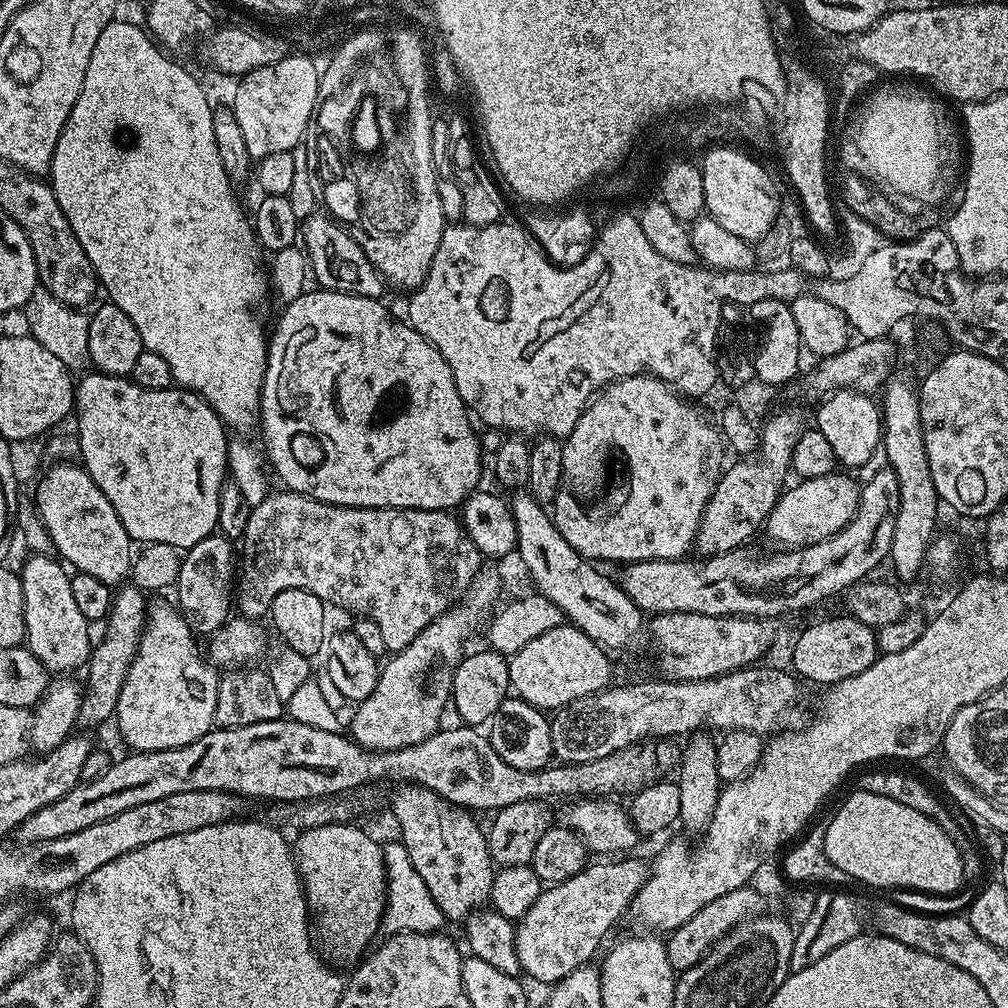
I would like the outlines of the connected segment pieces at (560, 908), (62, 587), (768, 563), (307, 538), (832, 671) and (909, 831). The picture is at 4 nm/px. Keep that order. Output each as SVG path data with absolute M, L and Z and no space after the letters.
M624 858L621 864L589 863L574 878L566 878L566 882L545 887L540 893L538 902L526 910L526 914L515 925L516 953L520 963L521 973L540 984L555 986L562 978L569 976L574 970L585 967L596 951L601 951L600 943L608 936L608 931L620 920L620 915L626 912L632 904L632 899L638 890L648 881L650 871L647 863L640 860Z
M32 554L28 557L30 558L25 562L24 568L19 569L22 602L26 610L26 646L32 651L34 658L38 658L38 662L42 662L42 666L48 668L49 673L72 674L75 668L83 669L92 654L94 639L92 640L92 632L88 629L91 628L90 622L82 618L82 613L74 602L74 594L70 590L72 577L69 569L59 559L51 560L51 555L48 554Z
M883 468L874 474L873 478L870 478L868 483L861 485L860 498L858 510L855 512L854 518L830 539L823 539L822 542L808 544L802 549L785 549L778 550L776 554L770 556L750 556L750 548L735 548L732 551L722 552L718 555L704 558L685 558L683 560L641 560L633 561L622 572L622 578L620 577L620 585L628 597L638 605L640 610L649 615L660 615L662 613L674 613L674 612L688 612L698 613L706 617L726 617L726 616L751 616L753 619L779 619L780 616L790 614L792 612L798 612L806 608L810 608L820 603L823 598L830 598L839 593L841 595L846 589L857 584L859 581L863 581L866 577L869 577L870 572L874 571L878 565L883 561L884 563L889 559L889 546L892 544L893 538L893 526L896 521L896 514L898 510L898 504L900 502L900 491L898 490L898 478L894 474L892 468Z
M280 490L269 494L264 502L254 506L250 514L250 522L246 522L244 539L244 565L242 563L238 568L238 579L235 581L234 600L240 604L239 615L245 620L259 621L261 618L269 615L274 598L282 594L282 590L310 590L319 600L324 601L325 605L336 608L345 608L348 612L353 612L356 616L365 616L368 620L376 623L376 628L380 631L378 636L379 643L383 644L389 653L395 654L401 652L426 626L437 620L442 613L449 612L459 604L460 599L468 593L469 586L474 582L474 578L480 573L482 567L482 557L478 546L466 534L463 523L456 520L451 511L427 512L421 508L351 508L350 506L338 506L337 504L327 504L321 500L315 500L309 496L304 496L301 492L290 492Z
M849 614L820 620L804 629L793 644L791 671L801 681L809 680L812 684L820 684L819 686L854 678L854 674L862 674L862 670L866 670L878 659L876 633L875 627L866 625Z
M859 790L853 792L853 796L846 797L844 805L833 814L822 837L826 858L846 873L849 881L861 880L872 888L913 888L916 892L929 892L932 896L948 896L966 884L962 854L938 822L894 802L894 798L882 798L882 794Z

